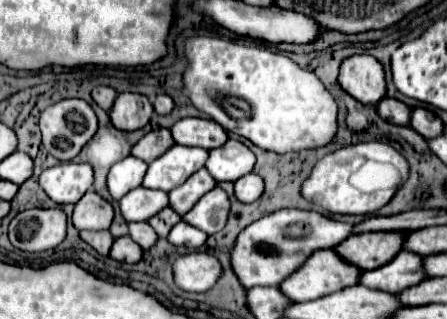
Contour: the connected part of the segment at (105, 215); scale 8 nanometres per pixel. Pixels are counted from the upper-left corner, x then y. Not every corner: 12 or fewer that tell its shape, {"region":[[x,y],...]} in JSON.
{"region":[[94,190],[74,208],[78,230],[108,230],[114,208]]}

